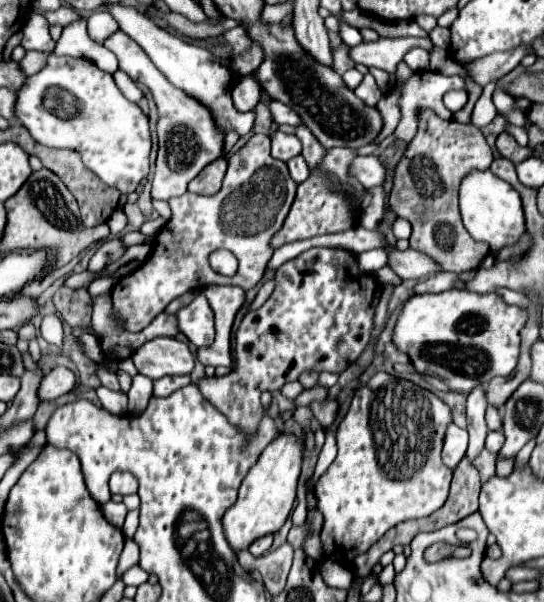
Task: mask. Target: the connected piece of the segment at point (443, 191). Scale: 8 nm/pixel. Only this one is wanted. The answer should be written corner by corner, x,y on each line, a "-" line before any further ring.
421,111
419,131
397,163
389,205
399,217
409,219
413,225
409,239
411,249
435,259
441,271
461,273
465,269
475,269
489,253
489,247
473,241
461,223
459,185
471,169
487,171
491,161
493,153
475,125
463,125
455,119
443,121
433,111

